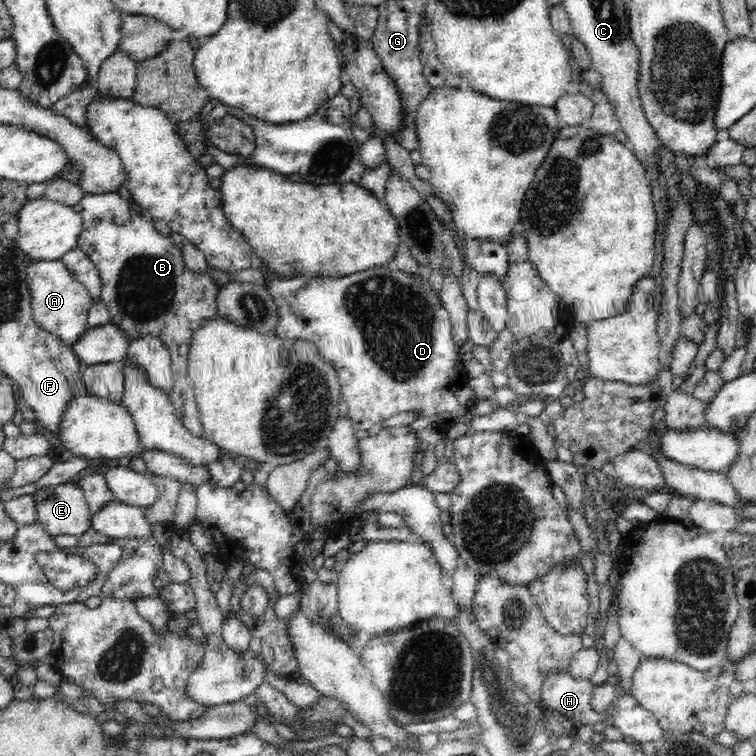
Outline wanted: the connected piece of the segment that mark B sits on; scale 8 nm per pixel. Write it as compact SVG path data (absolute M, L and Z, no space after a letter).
M117 192L85 195L76 206L71 208L83 219L83 229L77 246L88 255L99 270L102 279L100 298L110 310L110 323L124 331L130 340L136 340L146 335L161 338L171 357L173 386L169 399L173 410L188 431L202 437L203 429L199 411L187 371L189 342L192 340L192 335L206 320L218 315L216 299L220 287L216 285L208 273L199 273L188 269L183 260L182 247L174 244L167 230L156 226L147 215L132 210L130 204Z

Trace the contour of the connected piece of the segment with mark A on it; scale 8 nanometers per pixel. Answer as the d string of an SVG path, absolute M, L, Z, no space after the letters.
M32 260L26 266L26 282L32 295L33 320L43 330L57 336L66 346L73 347L89 330L87 317L94 300L86 287L76 280L62 260Z

